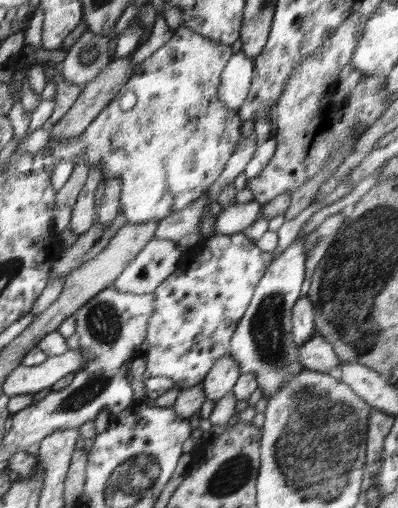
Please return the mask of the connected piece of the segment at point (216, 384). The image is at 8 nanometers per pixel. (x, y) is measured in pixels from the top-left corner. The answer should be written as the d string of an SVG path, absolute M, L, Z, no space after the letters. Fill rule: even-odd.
M224 354L223 357L211 367L210 373L203 379L205 399L218 402L228 393L234 390L235 383L239 381L241 371L239 363L231 355Z

